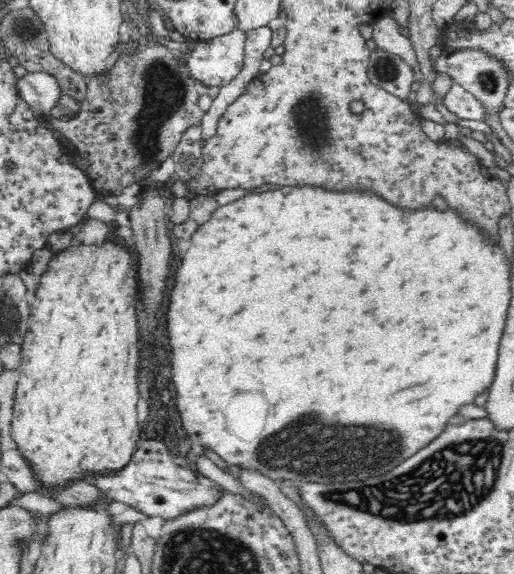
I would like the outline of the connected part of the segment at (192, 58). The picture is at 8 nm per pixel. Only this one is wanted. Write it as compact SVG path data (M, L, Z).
M236 28L231 33L197 42L184 58L190 77L207 87L229 85L241 71L245 39L246 33Z

